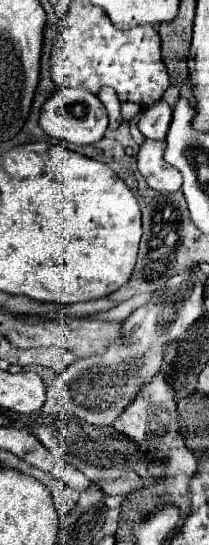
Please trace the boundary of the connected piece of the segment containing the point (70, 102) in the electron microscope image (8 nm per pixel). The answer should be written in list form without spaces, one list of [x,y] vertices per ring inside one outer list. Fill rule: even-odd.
[[[66,88],[58,94],[54,94],[44,106],[40,114],[40,126],[48,136],[60,138],[70,144],[94,144],[98,142],[106,128],[108,128],[108,112],[104,104],[98,100],[96,94],[90,94],[88,90],[74,90]]]

